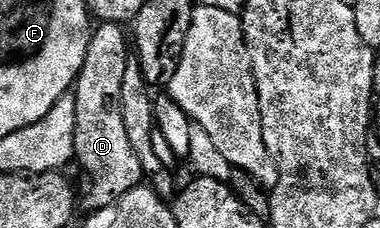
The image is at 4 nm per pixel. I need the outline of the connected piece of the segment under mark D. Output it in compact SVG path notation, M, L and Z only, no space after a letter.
M116 23L99 24L90 34L88 51L72 90L74 161L90 180L86 194L80 197L81 208L83 205L86 211L108 207L128 191L139 188L144 181L142 165L132 151L132 143L128 143L128 131L120 108L120 86L124 84L124 71L131 57L127 30Z

